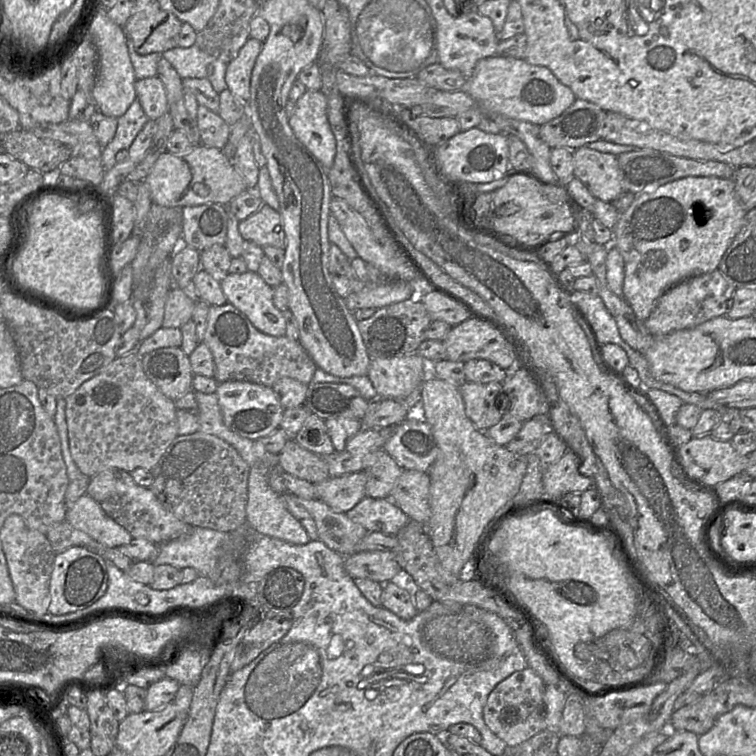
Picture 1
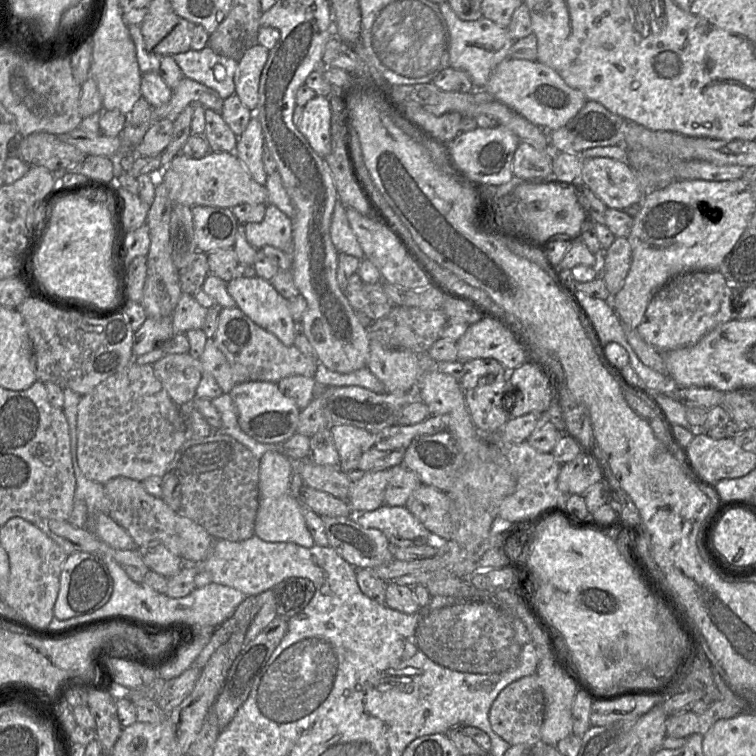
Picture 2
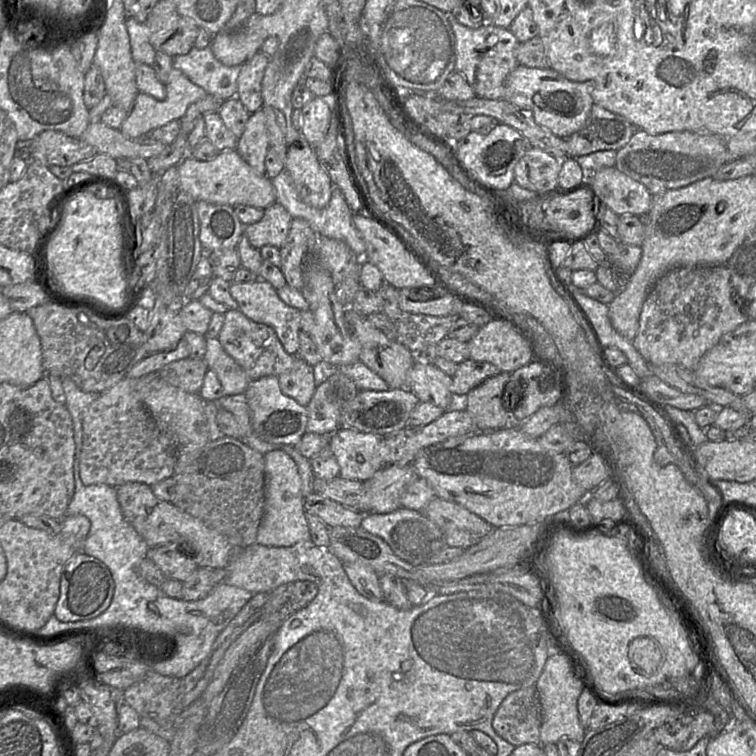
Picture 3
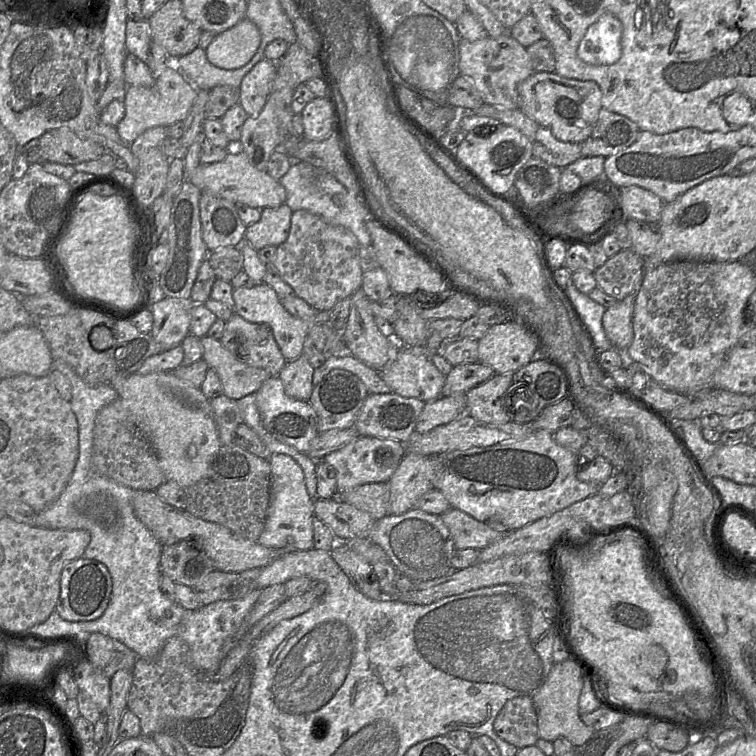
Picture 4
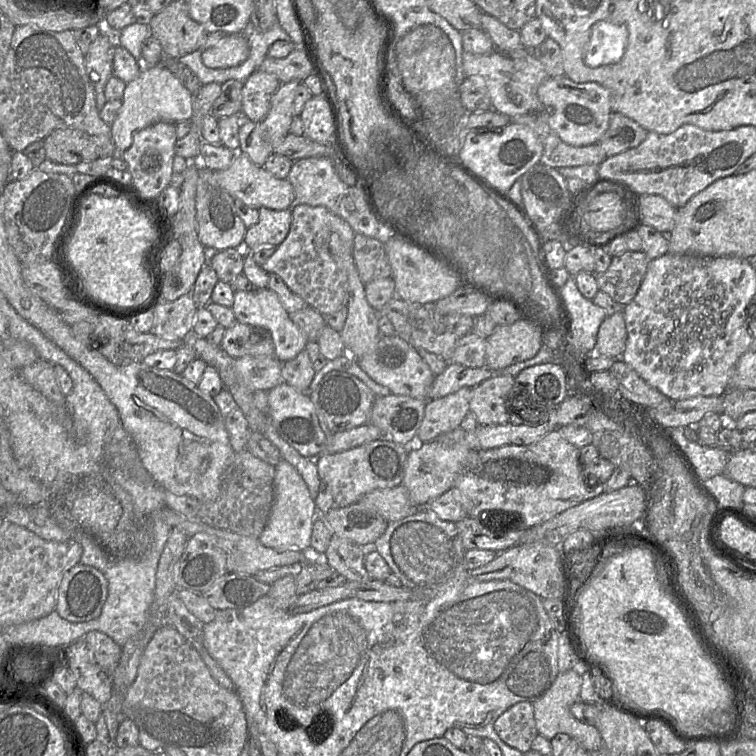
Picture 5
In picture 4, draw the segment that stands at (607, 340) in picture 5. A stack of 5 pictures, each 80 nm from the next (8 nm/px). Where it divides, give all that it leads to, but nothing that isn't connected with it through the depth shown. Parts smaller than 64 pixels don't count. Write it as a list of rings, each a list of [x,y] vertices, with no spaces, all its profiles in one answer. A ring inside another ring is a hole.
[[[637,293],[606,308],[602,318],[603,329],[612,347],[625,353],[633,340],[632,317]]]

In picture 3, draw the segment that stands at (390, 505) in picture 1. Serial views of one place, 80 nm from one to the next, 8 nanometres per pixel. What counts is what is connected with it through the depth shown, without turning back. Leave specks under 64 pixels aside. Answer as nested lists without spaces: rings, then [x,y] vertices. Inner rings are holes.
[[[399,508],[387,514],[364,514],[361,527],[367,532],[381,537],[397,557],[412,566],[425,564],[430,557],[447,546],[440,528],[421,511]]]

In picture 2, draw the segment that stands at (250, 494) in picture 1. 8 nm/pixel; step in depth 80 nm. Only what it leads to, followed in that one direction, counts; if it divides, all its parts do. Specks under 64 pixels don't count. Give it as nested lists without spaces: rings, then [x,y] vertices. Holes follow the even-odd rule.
[[[267,451],[260,459],[259,506],[254,523],[254,534],[266,542],[288,542],[306,548],[315,545],[301,512],[300,501],[291,492],[292,462],[281,451]]]

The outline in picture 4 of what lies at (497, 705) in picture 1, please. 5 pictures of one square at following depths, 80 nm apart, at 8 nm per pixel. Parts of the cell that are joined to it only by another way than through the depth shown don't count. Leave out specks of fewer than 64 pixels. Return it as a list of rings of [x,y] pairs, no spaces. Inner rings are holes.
[[[524,695],[508,700],[494,721],[494,730],[518,749],[535,745],[540,737],[532,697]]]

